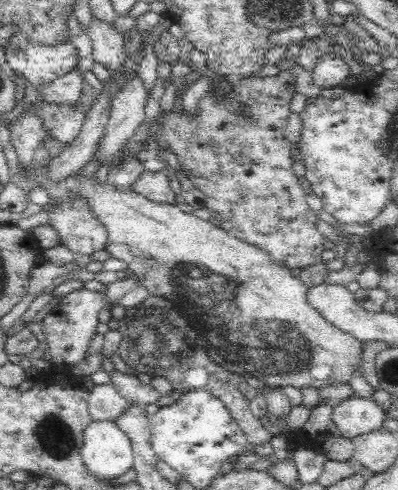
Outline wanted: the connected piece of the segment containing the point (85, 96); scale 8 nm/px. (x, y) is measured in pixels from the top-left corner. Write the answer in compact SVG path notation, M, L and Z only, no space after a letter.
M93 71L82 74L82 93L75 105L61 105L41 101L37 106L31 105L31 114L36 114L42 121L46 136L52 140L67 143L73 142L82 129L85 114L91 104L102 94L103 84Z

